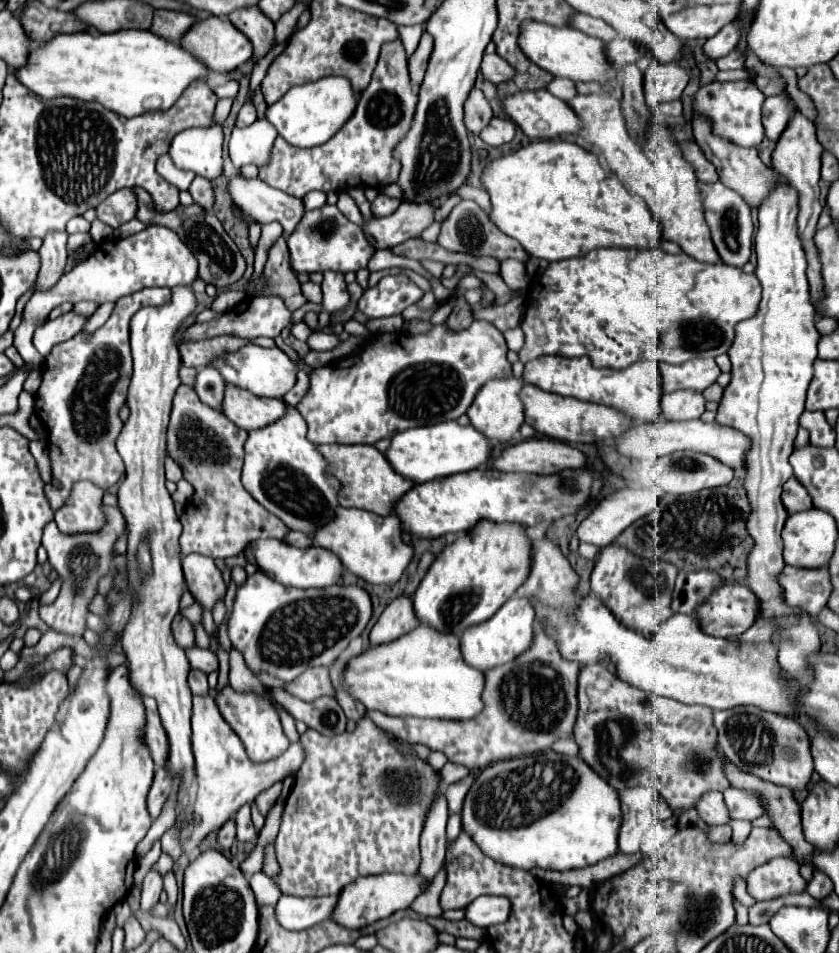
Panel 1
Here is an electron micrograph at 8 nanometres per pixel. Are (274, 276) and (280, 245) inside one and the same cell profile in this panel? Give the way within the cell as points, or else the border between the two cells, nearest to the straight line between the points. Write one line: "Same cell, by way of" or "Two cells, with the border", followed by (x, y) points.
Same cell, by way of (277, 278), (285, 261)

